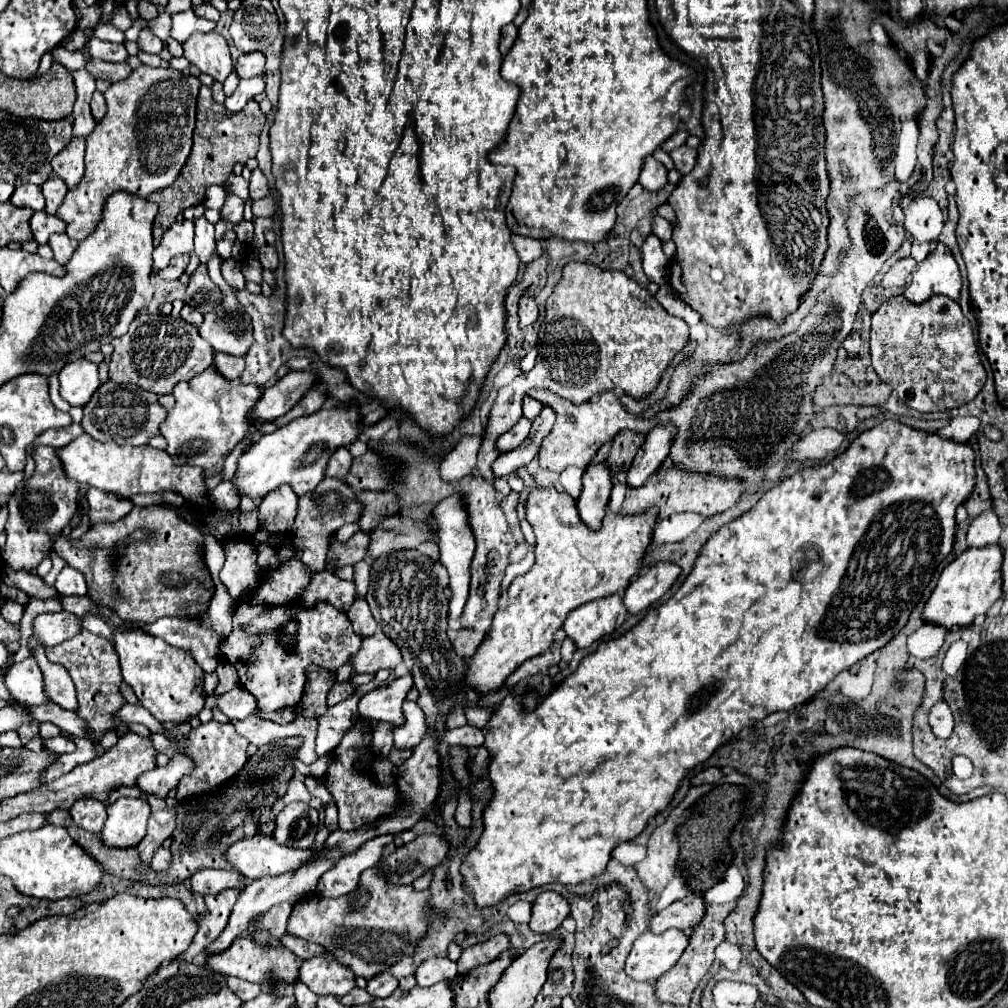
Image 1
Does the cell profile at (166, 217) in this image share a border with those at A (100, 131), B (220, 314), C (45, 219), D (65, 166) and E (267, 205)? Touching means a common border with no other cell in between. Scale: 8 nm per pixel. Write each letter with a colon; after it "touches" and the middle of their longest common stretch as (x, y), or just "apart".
A: touches (191, 148)
B: apart
C: apart
D: apart
E: apart

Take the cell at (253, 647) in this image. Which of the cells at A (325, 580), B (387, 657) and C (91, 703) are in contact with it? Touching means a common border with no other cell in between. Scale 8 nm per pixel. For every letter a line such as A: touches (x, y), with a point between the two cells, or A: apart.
A: touches (324, 602)
B: touches (357, 650)
C: apart

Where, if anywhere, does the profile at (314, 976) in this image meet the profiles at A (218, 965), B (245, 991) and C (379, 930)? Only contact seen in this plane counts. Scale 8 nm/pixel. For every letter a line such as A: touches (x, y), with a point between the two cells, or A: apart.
A: touches (299, 968)
B: apart
C: touches (340, 963)

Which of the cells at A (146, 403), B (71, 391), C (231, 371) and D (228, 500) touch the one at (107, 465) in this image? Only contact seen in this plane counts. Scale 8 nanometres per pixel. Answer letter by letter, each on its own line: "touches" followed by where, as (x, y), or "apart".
A: touches (113, 442)
B: apart
C: apart
D: touches (209, 500)

